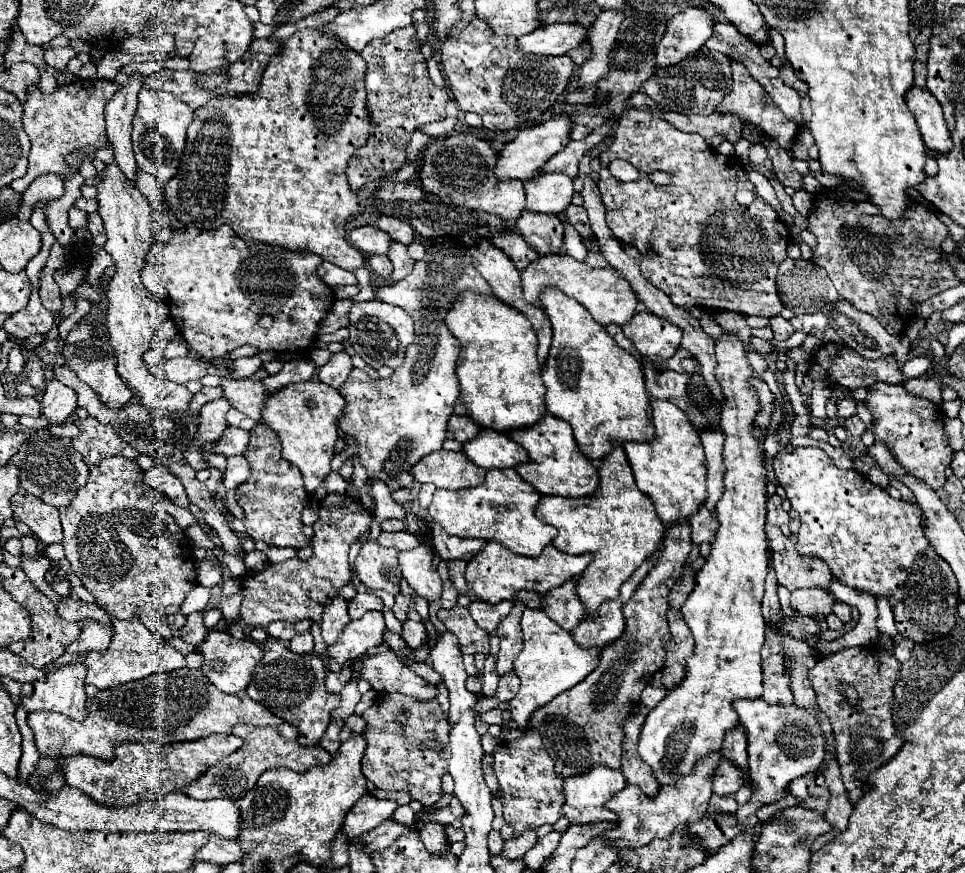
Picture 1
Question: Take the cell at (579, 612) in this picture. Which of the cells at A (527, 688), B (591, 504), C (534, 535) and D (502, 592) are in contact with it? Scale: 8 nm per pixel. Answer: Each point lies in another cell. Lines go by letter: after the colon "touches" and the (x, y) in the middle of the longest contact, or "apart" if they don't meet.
A: touches (555, 621)
B: touches (579, 597)
C: apart
D: touches (560, 585)

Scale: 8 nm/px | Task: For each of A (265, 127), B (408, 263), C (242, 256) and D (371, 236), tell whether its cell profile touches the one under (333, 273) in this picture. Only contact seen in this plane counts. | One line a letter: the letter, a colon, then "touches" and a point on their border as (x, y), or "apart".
A: touches (337, 265)
B: apart
C: touches (320, 277)
D: apart

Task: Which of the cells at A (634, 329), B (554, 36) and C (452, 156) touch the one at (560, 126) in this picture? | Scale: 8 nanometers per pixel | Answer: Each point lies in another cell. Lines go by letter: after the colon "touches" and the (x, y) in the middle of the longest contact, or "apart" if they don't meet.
A: apart
B: apart
C: touches (500, 177)

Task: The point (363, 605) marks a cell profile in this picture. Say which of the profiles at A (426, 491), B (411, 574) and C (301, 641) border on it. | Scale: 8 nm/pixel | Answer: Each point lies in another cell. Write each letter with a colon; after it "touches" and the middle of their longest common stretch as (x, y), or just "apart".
A: apart
B: apart
C: apart

